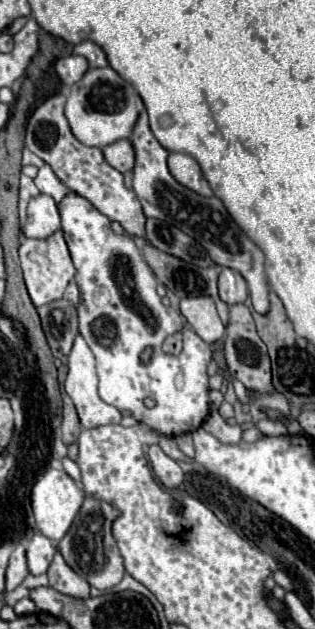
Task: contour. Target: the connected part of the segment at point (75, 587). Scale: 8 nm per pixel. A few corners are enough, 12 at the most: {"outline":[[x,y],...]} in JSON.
{"outline":[[57,549],[49,565],[49,585],[59,593],[87,599],[89,583]]}

